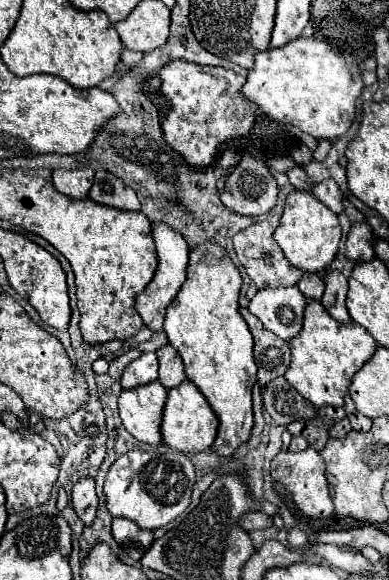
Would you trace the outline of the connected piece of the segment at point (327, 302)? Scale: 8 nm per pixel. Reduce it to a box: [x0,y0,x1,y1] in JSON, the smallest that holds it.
[320,271,350,323]

